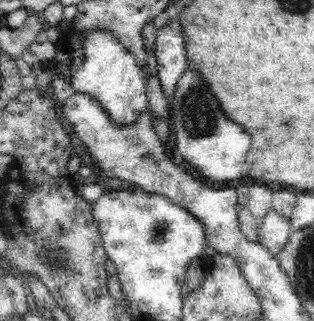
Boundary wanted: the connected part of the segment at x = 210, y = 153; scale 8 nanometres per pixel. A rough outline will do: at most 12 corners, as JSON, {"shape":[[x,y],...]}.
{"shape":[[200,73],[176,82],[176,147],[212,181],[246,173],[250,135]]}

